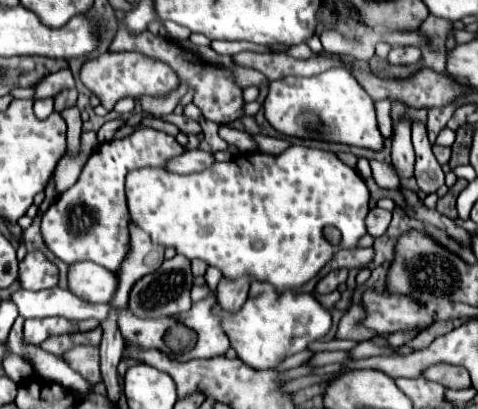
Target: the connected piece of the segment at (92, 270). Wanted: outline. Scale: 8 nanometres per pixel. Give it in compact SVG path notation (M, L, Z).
M95 262L69 266L69 290L87 302L107 304L117 292L117 276Z

